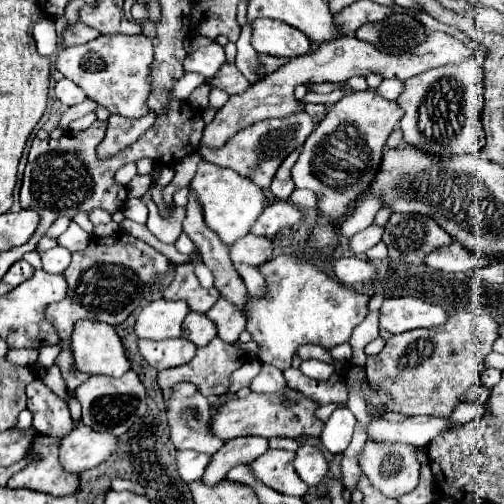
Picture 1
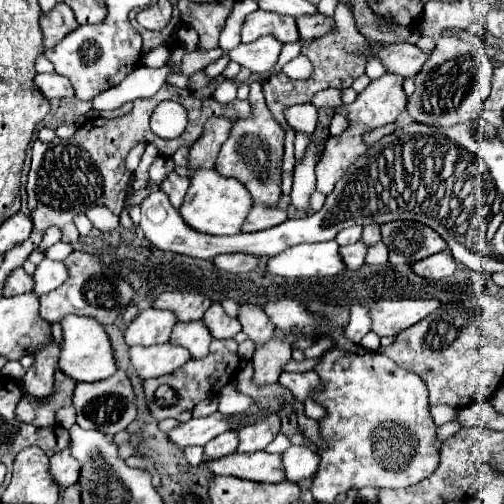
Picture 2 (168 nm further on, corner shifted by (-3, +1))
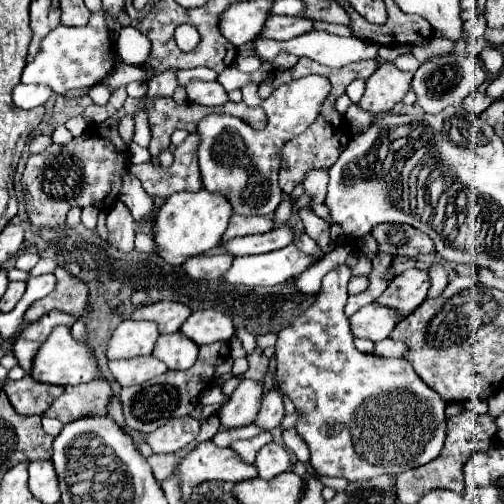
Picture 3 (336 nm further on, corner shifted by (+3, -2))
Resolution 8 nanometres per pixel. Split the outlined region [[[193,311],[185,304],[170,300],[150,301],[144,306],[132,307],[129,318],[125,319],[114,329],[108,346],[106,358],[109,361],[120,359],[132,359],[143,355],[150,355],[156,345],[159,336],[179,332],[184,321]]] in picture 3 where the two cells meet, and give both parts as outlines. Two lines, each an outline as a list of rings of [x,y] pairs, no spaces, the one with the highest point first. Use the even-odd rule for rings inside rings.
[[[170,300],[150,301],[144,306],[132,307],[129,315],[133,321],[153,321],[162,335],[179,332],[193,311],[185,304]]]
[[[127,318],[114,329],[110,336],[106,358],[109,362],[150,355],[160,335],[153,321],[133,321]]]

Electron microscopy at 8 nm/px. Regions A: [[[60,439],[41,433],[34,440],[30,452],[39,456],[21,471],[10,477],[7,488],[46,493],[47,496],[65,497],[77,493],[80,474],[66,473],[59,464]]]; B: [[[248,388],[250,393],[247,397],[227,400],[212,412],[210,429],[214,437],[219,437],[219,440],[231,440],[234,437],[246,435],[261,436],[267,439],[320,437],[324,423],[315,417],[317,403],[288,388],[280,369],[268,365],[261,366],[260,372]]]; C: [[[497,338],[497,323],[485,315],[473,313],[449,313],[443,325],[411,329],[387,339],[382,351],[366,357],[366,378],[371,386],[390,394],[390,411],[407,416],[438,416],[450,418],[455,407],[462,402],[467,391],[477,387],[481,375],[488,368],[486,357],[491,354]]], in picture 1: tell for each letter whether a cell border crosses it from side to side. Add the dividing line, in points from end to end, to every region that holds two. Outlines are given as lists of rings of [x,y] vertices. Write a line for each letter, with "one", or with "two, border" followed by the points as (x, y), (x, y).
A: one
B: two, border (287, 387), (281, 396), (273, 393), (250, 393)
C: one

